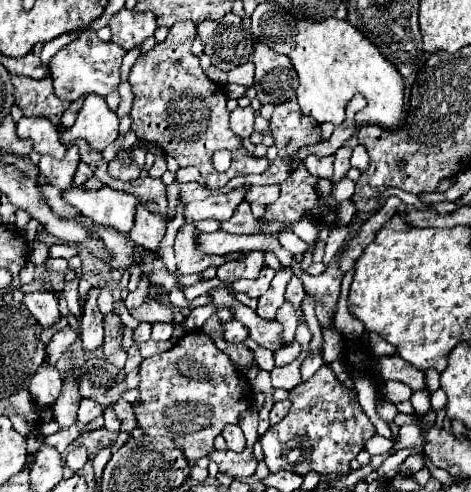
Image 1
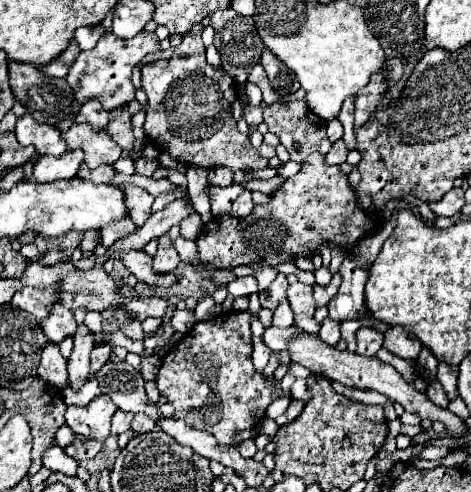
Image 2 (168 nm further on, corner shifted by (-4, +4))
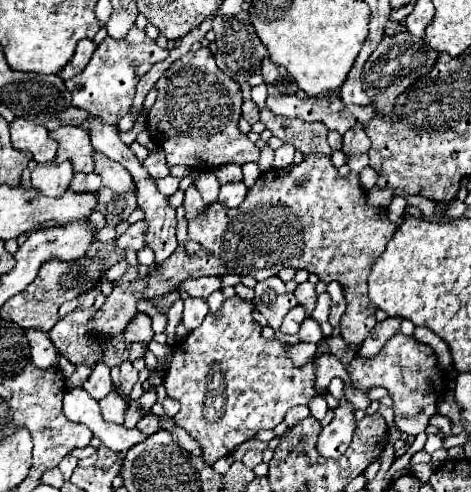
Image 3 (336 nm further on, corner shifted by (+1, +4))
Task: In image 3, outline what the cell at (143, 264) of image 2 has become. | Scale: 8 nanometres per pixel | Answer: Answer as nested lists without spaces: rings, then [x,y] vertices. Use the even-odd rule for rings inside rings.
[[[188,278],[178,284],[178,292],[188,292],[200,300],[206,300],[214,290],[220,290],[220,278]]]

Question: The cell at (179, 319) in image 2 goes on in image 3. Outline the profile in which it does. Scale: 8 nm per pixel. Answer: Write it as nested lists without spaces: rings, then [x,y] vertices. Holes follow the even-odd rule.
[[[186,298],[184,300],[184,314],[182,314],[182,324],[188,332],[192,332],[194,328],[198,328],[204,320],[204,316],[208,314],[208,304],[204,300],[196,300],[196,298]]]

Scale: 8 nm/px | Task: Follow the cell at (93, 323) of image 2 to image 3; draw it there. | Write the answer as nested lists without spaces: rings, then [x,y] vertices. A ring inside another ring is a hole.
[[[86,364],[76,365],[74,370],[72,376],[69,379],[66,379],[66,387],[68,389],[82,387],[83,383],[92,373],[92,368]]]

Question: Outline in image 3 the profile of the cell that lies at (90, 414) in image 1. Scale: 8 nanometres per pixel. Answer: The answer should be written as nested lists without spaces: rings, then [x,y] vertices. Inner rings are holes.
[[[110,392],[108,396],[104,396],[100,400],[100,408],[102,408],[102,418],[106,422],[116,422],[116,424],[122,424],[124,422],[124,412],[128,408],[126,400],[122,400],[118,394]]]

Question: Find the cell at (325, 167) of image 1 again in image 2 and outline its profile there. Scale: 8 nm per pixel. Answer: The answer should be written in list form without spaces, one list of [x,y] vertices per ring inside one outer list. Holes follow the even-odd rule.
[[[337,140],[331,146],[329,154],[327,154],[327,164],[343,164],[345,158],[347,158],[347,154],[349,154],[349,148],[345,146],[345,142],[343,140]]]

